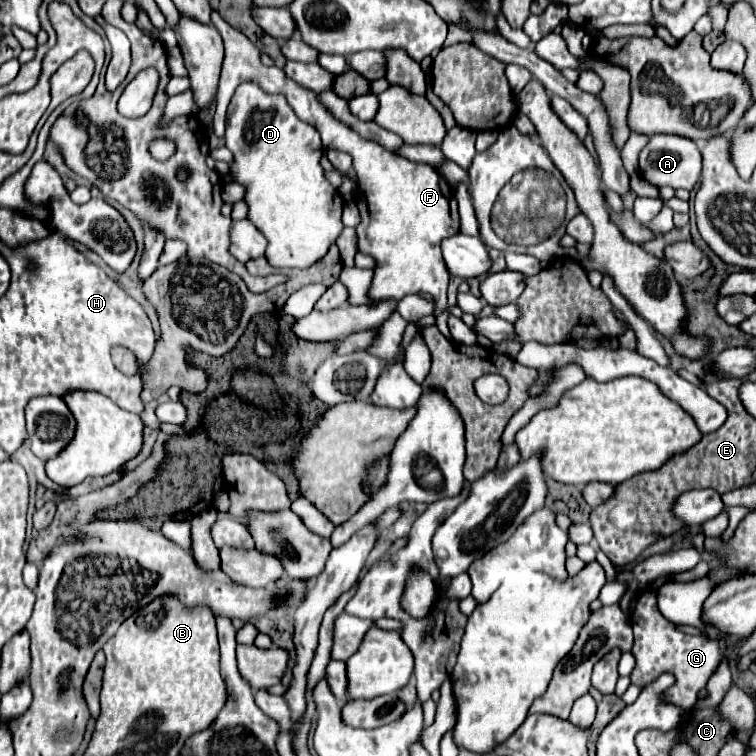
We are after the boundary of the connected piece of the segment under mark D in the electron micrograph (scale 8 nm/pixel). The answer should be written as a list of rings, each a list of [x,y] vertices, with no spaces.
[[[245,82],[233,94],[227,110],[225,146],[233,152],[233,182],[245,188],[243,200],[249,208],[247,220],[251,220],[267,240],[265,258],[269,260],[269,264],[273,268],[309,268],[317,260],[321,260],[331,244],[337,242],[345,226],[341,222],[343,198],[329,184],[329,180],[325,178],[325,170],[319,164],[323,156],[323,144],[317,128],[305,124],[293,112],[293,108],[289,108],[283,96],[265,94],[257,84]]]

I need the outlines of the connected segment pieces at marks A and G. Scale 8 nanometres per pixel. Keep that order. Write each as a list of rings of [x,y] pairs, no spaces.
[[[655,134],[649,138],[647,146],[639,154],[639,170],[641,170],[641,176],[647,182],[655,184],[657,188],[671,186],[675,190],[677,188],[693,190],[701,174],[701,154],[697,150],[697,144],[689,138],[673,136],[673,134]]]
[[[657,578],[653,584],[637,592],[637,606],[633,612],[633,632],[635,632],[635,644],[631,654],[635,656],[635,668],[631,672],[631,682],[637,686],[651,684],[663,672],[675,674],[676,682],[664,695],[666,700],[682,709],[690,710],[697,702],[697,692],[705,688],[709,676],[717,670],[717,664],[725,652],[723,642],[711,640],[707,636],[687,636],[681,634],[665,620],[657,608],[655,600],[655,588],[665,582],[665,578]]]

